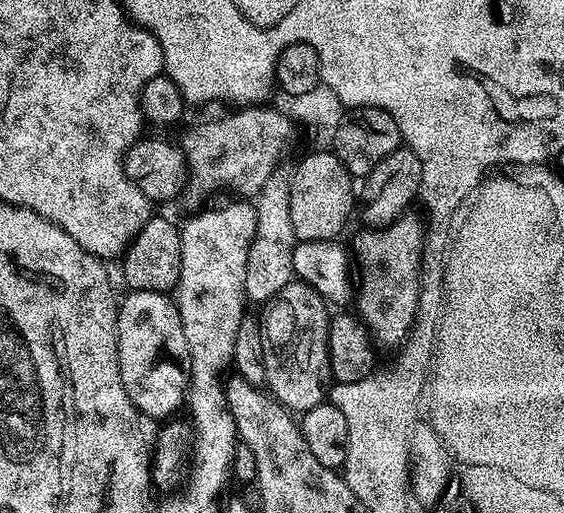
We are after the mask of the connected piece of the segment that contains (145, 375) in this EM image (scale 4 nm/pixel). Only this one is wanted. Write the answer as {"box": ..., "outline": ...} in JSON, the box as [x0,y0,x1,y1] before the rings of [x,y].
{"box":[116,291,190,422],"outline":[[[133,291],[127,295],[125,300],[123,297],[119,301],[116,313],[116,345],[122,386],[126,394],[130,394],[130,402],[134,402],[137,412],[164,422],[175,417],[172,415],[186,404],[190,379],[186,330],[182,330],[182,318],[171,295]]]}

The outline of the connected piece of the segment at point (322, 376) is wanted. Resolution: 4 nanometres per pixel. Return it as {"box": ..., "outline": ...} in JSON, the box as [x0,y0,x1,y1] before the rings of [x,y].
{"box":[262,282,333,414],"outline":[[[293,282],[276,293],[267,308],[268,313],[263,313],[262,316],[267,391],[275,396],[285,408],[293,413],[303,414],[306,410],[323,404],[329,399],[329,387],[333,383],[328,357],[329,305],[309,284]]]}

